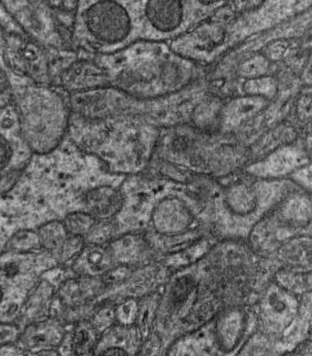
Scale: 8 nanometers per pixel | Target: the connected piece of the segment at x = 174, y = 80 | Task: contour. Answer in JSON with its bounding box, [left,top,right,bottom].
[91,40,203,99]

